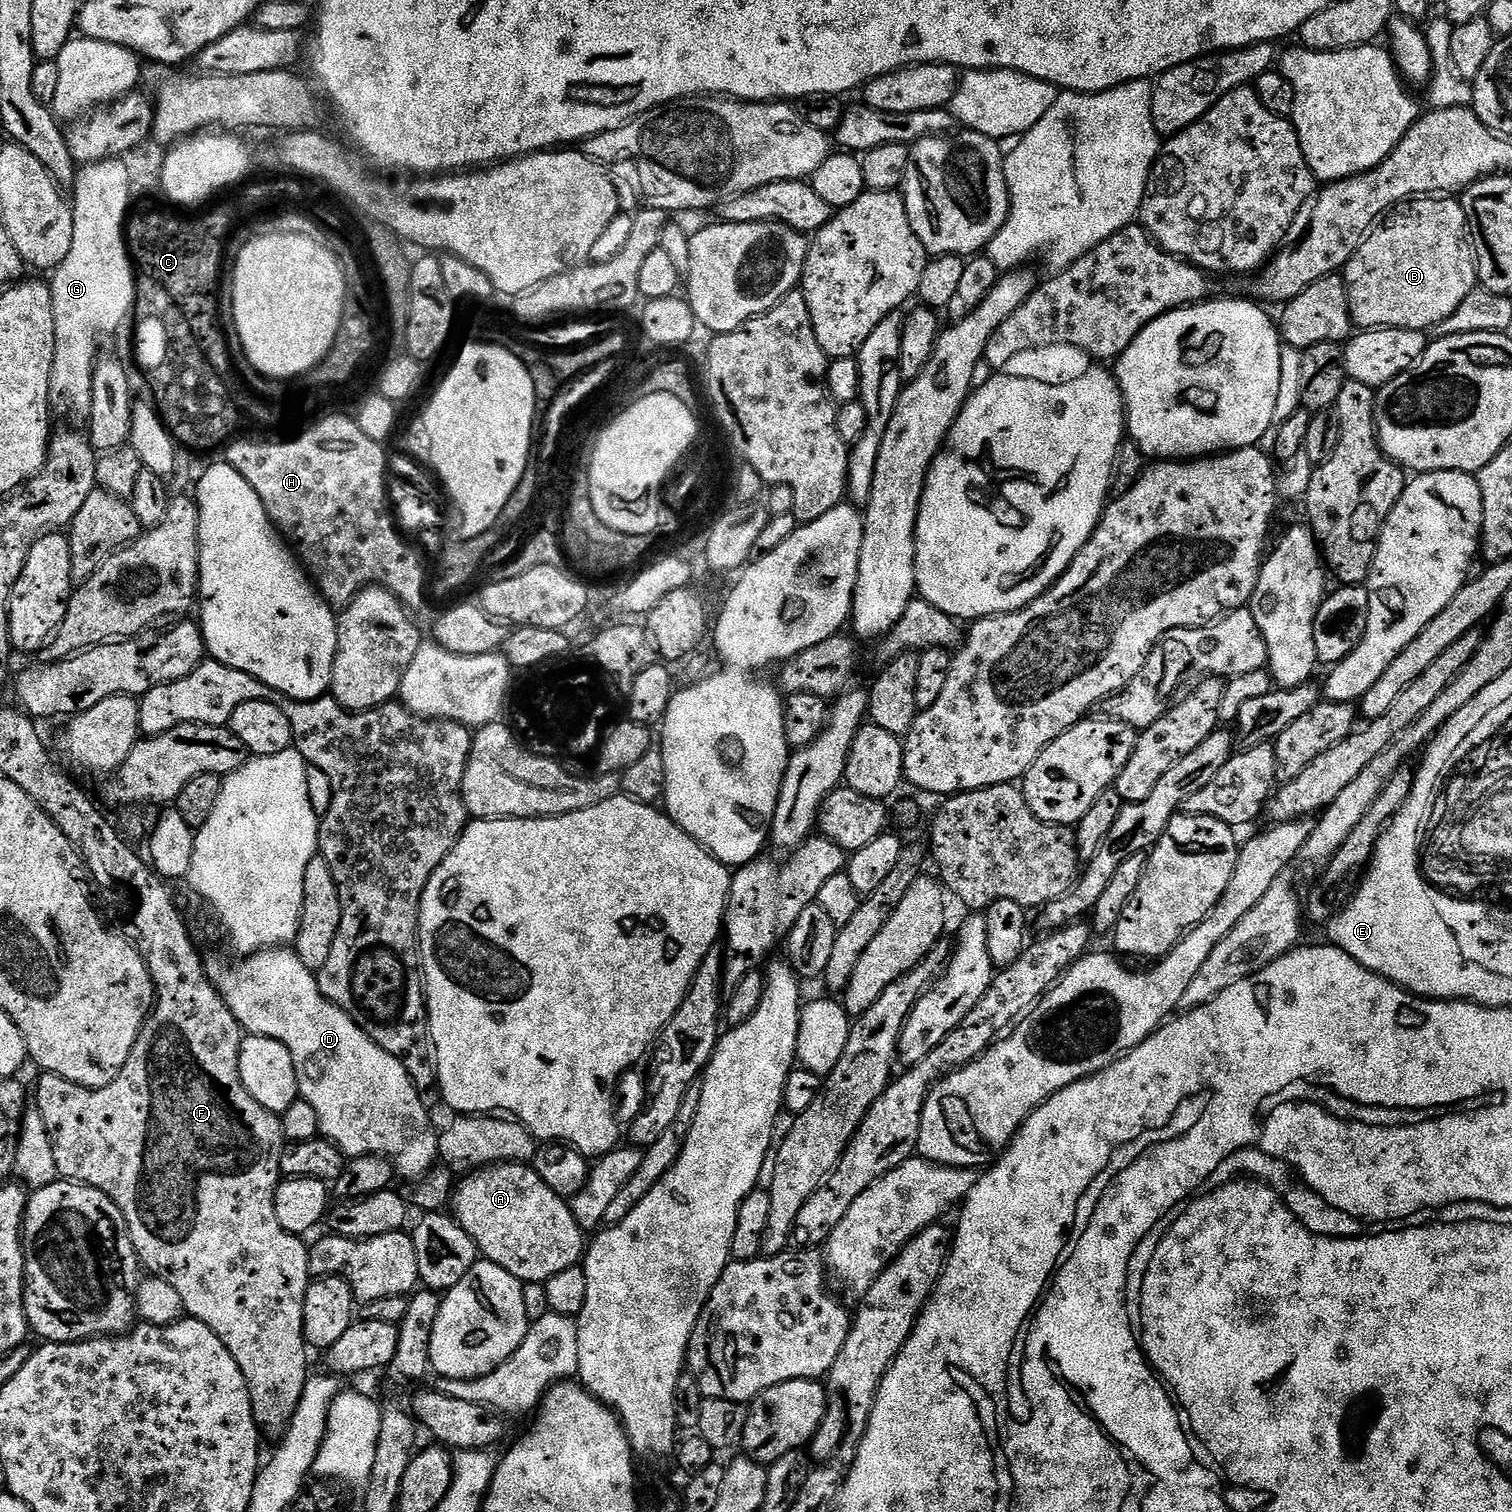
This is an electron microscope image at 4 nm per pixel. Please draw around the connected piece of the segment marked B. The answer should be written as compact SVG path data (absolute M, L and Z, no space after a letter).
M1413 198L1401 203L1365 236L1351 262L1344 265L1342 275L1348 288L1352 319L1357 325L1424 332L1438 326L1438 322L1446 322L1446 318L1462 306L1466 294L1476 291L1478 287L1476 249L1470 239L1463 203L1456 198Z

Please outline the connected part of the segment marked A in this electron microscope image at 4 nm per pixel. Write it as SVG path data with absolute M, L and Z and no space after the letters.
M490 1164L487 1168L467 1173L455 1185L450 1212L462 1230L470 1234L483 1259L502 1266L502 1270L514 1274L514 1278L524 1284L543 1284L545 1280L554 1278L554 1274L577 1267L584 1259L586 1232L578 1226L571 1203L565 1197L554 1194L554 1190L542 1182L535 1167L528 1164Z

